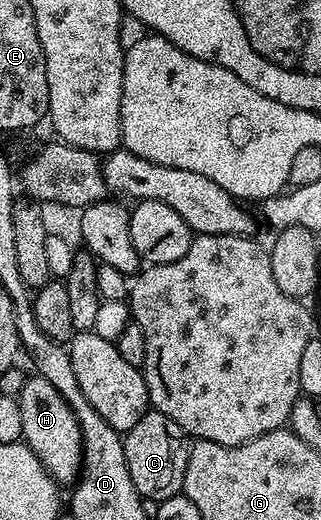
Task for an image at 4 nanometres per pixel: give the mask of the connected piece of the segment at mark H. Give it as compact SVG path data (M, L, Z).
M36 375L30 376L30 381L25 381L21 385L21 393L17 397L19 407L23 411L23 441L29 449L43 463L53 480L58 483L76 482L81 475L81 456L83 455L83 439L79 431L79 423L63 403L63 395L47 383L47 379Z

